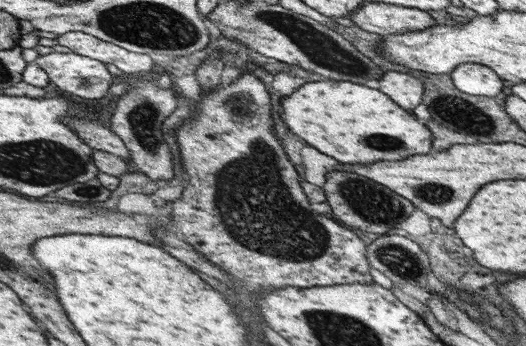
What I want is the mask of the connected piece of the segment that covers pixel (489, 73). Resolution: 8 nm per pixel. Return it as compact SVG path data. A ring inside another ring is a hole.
M474 62L461 64L449 76L452 83L468 95L499 98L504 87L503 79L491 68L483 68Z

